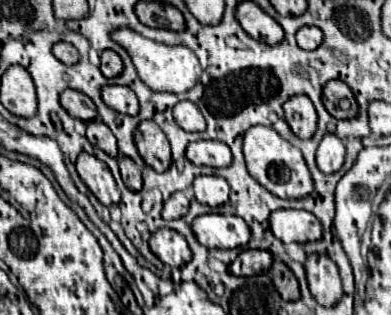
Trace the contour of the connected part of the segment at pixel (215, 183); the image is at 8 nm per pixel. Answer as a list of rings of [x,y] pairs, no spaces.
[[[215,175],[195,177],[193,191],[195,191],[195,199],[209,207],[219,207],[229,201],[229,185],[223,177],[215,177]]]

